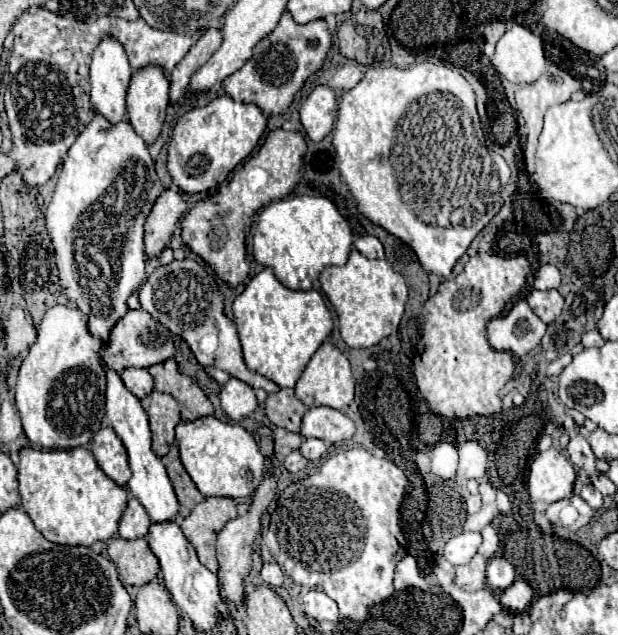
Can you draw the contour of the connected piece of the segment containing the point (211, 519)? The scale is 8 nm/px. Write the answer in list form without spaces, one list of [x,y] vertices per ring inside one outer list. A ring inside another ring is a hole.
[[[206,498],[196,504],[188,518],[182,520],[180,528],[188,542],[196,548],[200,562],[210,570],[218,572],[216,560],[216,536],[226,526],[226,522],[238,516],[232,498]]]

